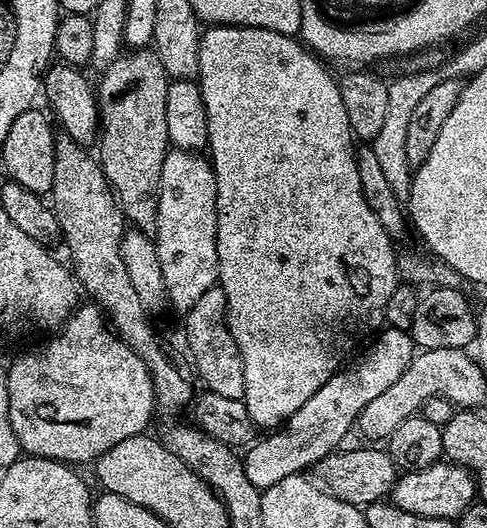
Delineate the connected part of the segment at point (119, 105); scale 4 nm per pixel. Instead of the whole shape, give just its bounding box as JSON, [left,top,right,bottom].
[97,50,169,234]

